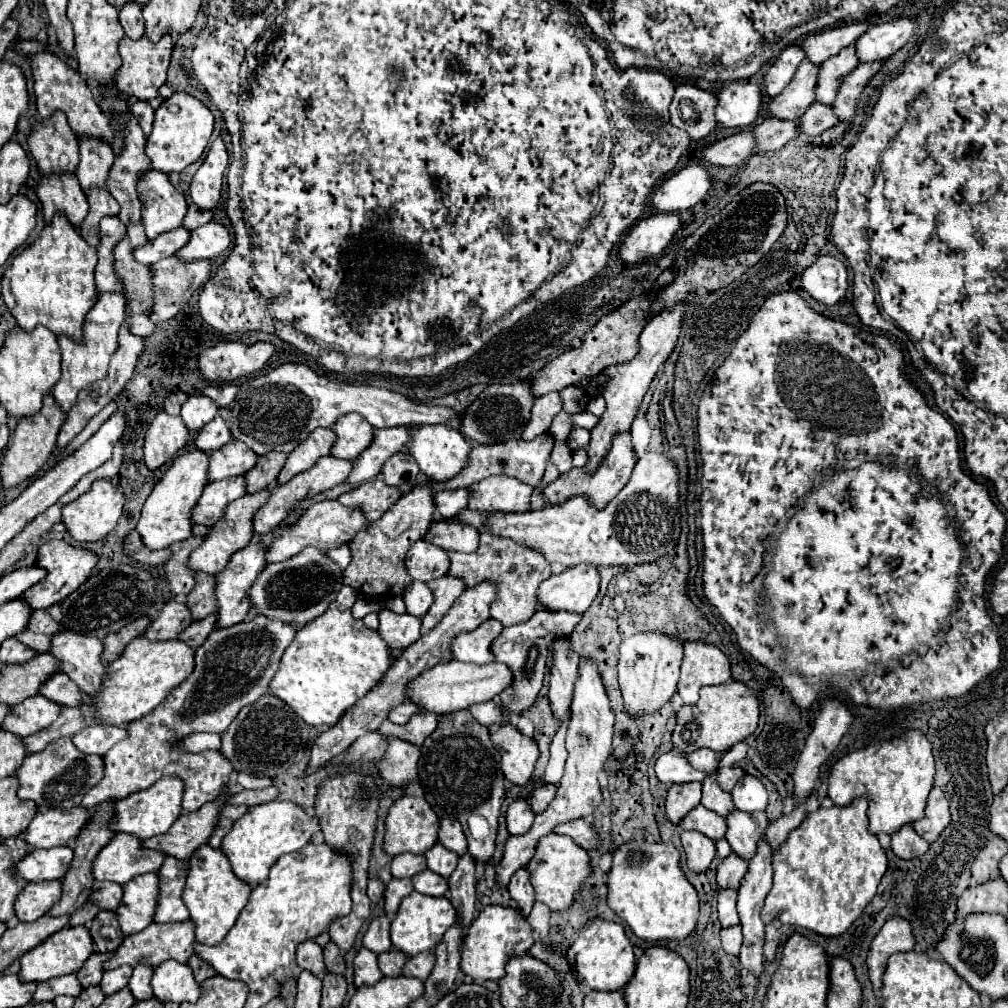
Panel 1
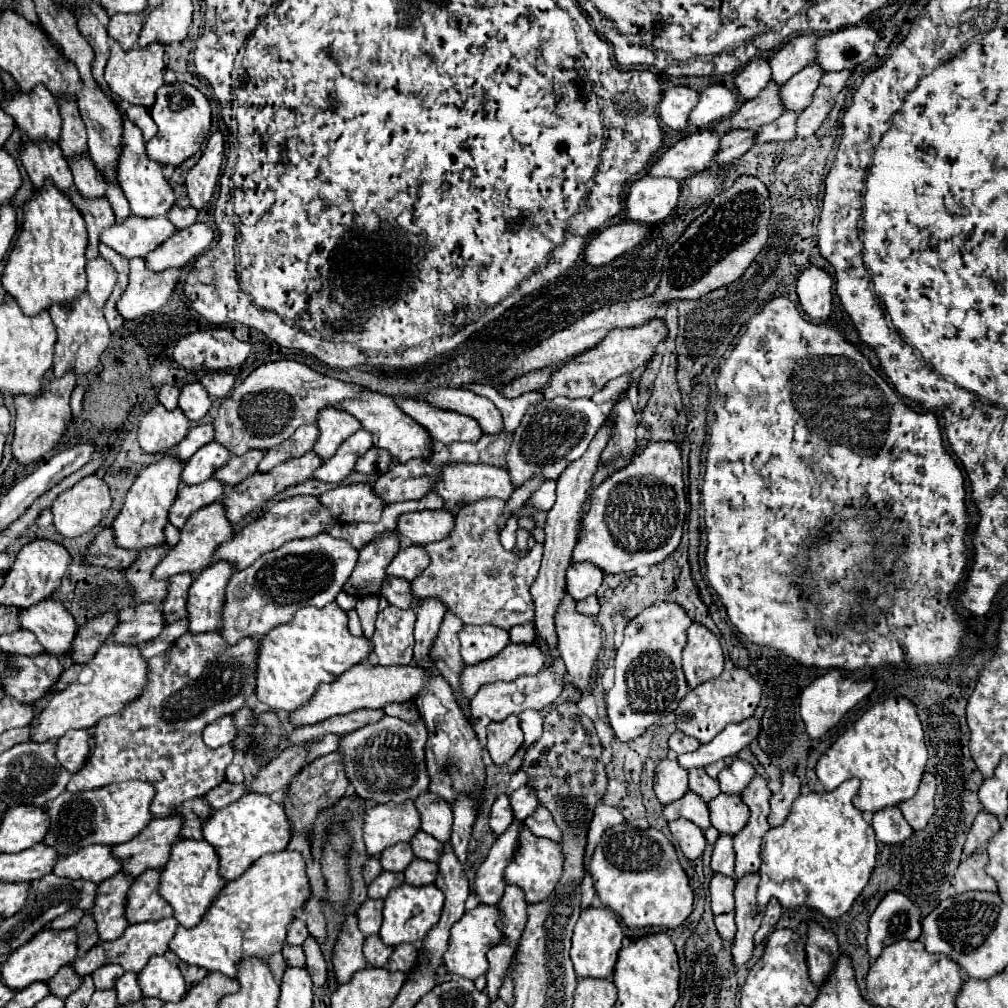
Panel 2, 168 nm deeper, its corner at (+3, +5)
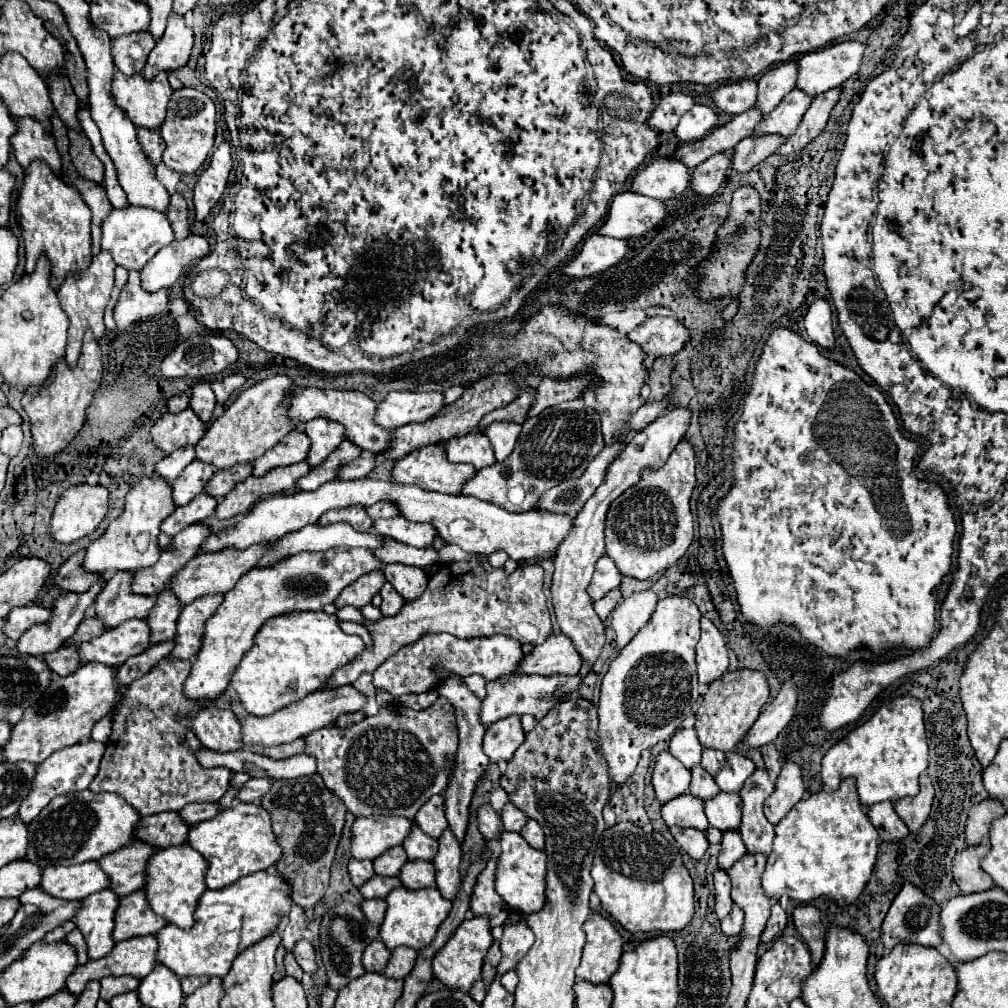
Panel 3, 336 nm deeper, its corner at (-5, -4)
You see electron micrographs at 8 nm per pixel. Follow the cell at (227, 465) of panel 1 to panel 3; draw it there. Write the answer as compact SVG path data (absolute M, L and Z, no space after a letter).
M201 461L189 463L183 469L183 473L171 483L175 507L187 505L195 495L203 493L203 487L213 473L215 473L215 467L211 467L209 463L201 463Z

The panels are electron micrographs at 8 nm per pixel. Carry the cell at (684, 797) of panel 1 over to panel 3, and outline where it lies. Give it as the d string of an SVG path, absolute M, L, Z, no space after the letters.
M661 751L653 769L653 787L657 799L661 803L667 803L667 799L675 799L677 795L687 793L689 783L691 771L685 769L669 751Z

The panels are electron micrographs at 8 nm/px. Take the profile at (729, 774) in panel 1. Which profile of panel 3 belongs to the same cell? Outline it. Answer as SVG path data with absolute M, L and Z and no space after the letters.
M703 747L701 765L703 765L711 775L715 775L715 773L725 765L725 753L723 753L723 751L713 751L711 747Z

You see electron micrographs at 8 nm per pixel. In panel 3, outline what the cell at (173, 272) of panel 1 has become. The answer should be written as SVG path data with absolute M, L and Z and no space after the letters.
M129 271L127 285L123 287L119 301L113 309L113 319L119 329L125 329L139 319L159 315L165 307L167 307L167 289L147 293L141 287L139 271Z

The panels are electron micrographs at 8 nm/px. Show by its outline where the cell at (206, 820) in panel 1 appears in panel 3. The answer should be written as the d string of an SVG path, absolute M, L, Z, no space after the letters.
M135 841L135 843L127 843L127 847L121 847L119 851L113 851L111 855L105 855L103 859L99 859L97 861L99 867L103 867L103 871L107 871L109 889L119 897L143 889L145 865L153 851L155 851L155 847L151 847L149 843Z

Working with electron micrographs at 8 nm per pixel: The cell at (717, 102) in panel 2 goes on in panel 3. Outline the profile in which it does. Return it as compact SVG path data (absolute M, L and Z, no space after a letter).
M695 105L691 111L683 115L679 125L675 127L675 137L679 141L697 141L703 135L707 135L715 123L717 123L717 109L705 107L705 105Z

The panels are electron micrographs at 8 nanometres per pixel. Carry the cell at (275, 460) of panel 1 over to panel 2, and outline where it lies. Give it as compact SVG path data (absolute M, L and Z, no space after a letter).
M249 450L243 456L231 456L227 466L223 466L215 472L215 478L221 480L223 484L237 486L239 482L243 482L245 478L249 478L251 474L257 472L257 466L263 460L263 454L265 454L263 450Z

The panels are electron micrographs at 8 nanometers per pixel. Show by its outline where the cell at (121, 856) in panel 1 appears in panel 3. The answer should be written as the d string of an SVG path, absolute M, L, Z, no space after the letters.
M87 861L69 867L63 865L45 867L39 889L51 897L73 901L107 889L109 887L107 883L109 877L101 871L101 867L95 861Z

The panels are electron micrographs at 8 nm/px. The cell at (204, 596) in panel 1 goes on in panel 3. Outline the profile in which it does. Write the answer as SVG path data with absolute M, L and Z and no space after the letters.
M163 591L155 599L155 607L151 609L151 615L147 615L147 623L151 627L151 645L161 641L171 641L175 637L175 623L179 617L179 603L175 603L175 597L171 591Z

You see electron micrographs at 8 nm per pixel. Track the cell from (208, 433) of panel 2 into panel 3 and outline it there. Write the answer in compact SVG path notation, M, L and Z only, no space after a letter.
M181 447L179 451L173 451L171 455L167 455L165 459L161 459L159 463L155 463L155 473L165 479L165 481L175 481L179 477L179 473L191 463L195 461L195 447Z

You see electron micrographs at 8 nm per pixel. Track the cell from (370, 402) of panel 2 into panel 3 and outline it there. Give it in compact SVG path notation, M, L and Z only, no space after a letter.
M297 387L291 393L291 403L289 403L289 409L287 409L287 417L291 419L291 423L307 423L315 417L325 417L325 419L337 421L345 427L345 439L349 439L351 443L357 443L357 447L367 449L367 451L377 455L379 451L389 447L391 431L375 425L375 421L373 421L375 409L377 409L377 403L371 401L367 395L363 395L359 391L333 391L333 389L303 389L303 387Z

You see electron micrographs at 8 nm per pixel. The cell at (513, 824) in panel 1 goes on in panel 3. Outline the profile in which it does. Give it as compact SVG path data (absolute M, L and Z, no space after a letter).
M487 803L477 809L477 829L485 839L499 839L499 833L503 833L499 815Z

